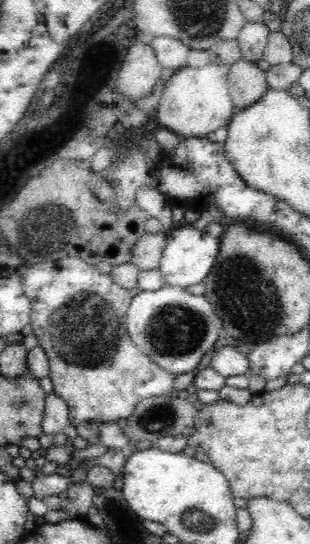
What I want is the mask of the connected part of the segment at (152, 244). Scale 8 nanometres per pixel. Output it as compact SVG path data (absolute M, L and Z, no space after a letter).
M163 231L146 233L133 245L130 262L134 263L140 271L158 269L166 241L166 233Z

